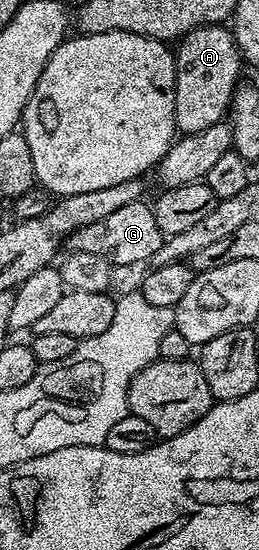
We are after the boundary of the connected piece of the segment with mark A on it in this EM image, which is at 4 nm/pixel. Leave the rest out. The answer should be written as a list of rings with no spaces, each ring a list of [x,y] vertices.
[[[224,25],[201,26],[180,39],[175,50],[175,124],[181,134],[194,134],[211,128],[228,115],[233,92],[239,85],[243,59],[233,39],[232,29]]]

